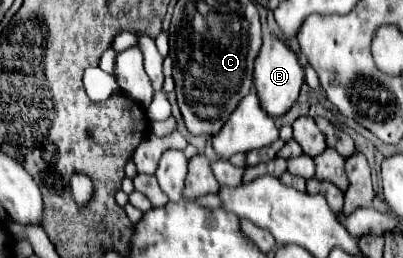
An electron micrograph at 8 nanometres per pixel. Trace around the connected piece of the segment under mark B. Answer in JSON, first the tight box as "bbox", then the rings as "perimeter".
{"bbox":[255,31,303,117],"perimeter":[[[269,31],[263,33],[263,47],[255,59],[255,87],[257,95],[261,99],[261,107],[271,115],[271,117],[281,117],[285,115],[291,105],[297,101],[301,85],[303,85],[303,69],[297,61],[297,55],[275,35]]]}

